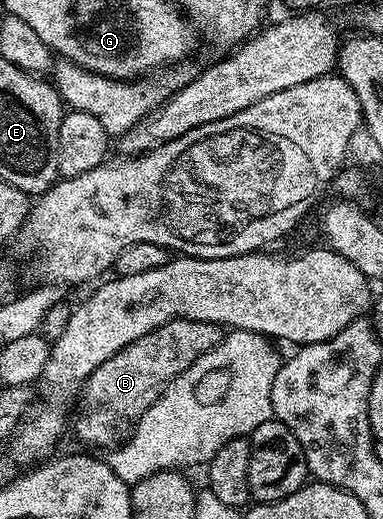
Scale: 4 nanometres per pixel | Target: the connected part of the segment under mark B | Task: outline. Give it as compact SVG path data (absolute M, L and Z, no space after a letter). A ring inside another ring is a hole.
M176 318L147 332L147 336L139 336L139 340L115 352L111 360L103 360L103 364L91 372L71 422L72 433L74 430L78 440L89 446L120 446L129 439L130 431L143 416L143 412L147 412L147 408L159 400L161 393L179 375L187 372L195 360L199 360L199 356L211 352L211 348L219 345L222 337L222 327L186 318Z

